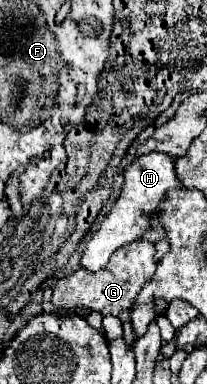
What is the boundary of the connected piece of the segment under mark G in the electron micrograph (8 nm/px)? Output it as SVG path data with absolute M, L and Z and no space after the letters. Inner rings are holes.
M136 240L130 246L124 246L122 250L118 250L118 254L114 254L114 258L110 258L110 262L98 270L98 272L90 272L90 270L76 270L72 276L66 276L62 280L58 280L54 284L54 296L52 296L52 304L58 308L90 308L92 312L100 312L102 316L116 316L122 322L132 322L130 320L130 310L134 306L134 300L140 292L140 288L144 284L148 284L156 272L158 260L154 258L156 254L156 246L150 240Z

